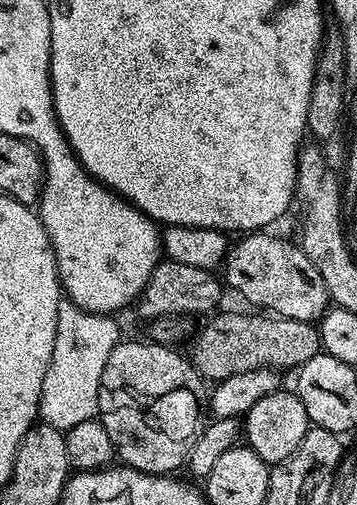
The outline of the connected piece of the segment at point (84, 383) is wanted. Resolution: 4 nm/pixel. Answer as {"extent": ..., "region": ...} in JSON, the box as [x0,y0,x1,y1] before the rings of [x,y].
{"extent":[38,299,120,434],"region":[[[67,299],[58,304],[56,318],[56,342],[52,346],[52,362],[48,362],[48,374],[44,374],[44,386],[40,386],[38,414],[41,423],[65,434],[80,422],[95,419],[98,414],[100,378],[108,354],[120,343],[118,324],[113,315],[89,312]]]}

